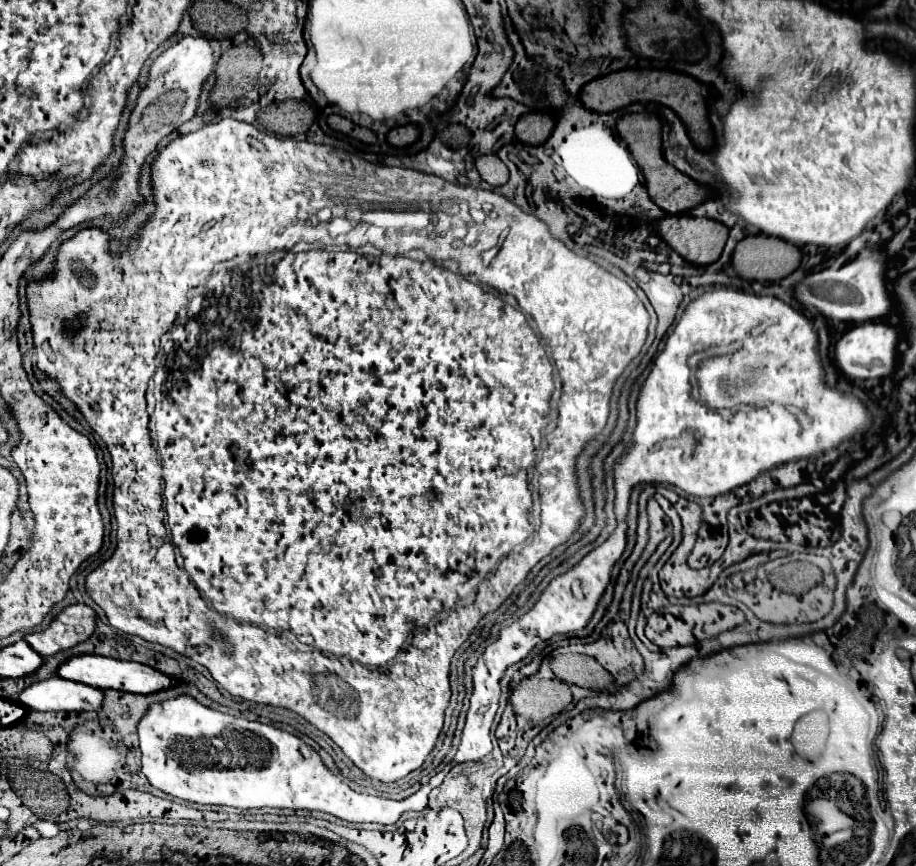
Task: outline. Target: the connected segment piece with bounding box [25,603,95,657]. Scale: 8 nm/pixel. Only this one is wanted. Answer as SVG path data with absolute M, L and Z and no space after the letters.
M85 603L63 609L55 621L41 633L29 633L25 641L43 657L71 649L87 641L95 631L95 611Z

